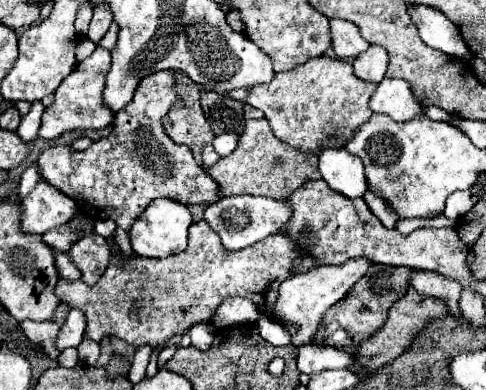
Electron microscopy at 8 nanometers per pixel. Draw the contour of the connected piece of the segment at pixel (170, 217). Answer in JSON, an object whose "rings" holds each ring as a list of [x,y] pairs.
{"rings":[[[154,199],[144,213],[130,227],[130,247],[138,257],[168,257],[186,249],[188,227],[192,225],[192,215],[188,207],[172,199]]]}

